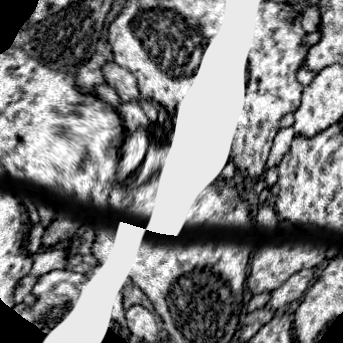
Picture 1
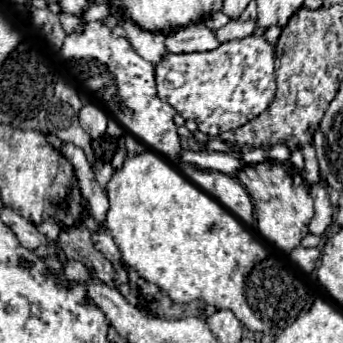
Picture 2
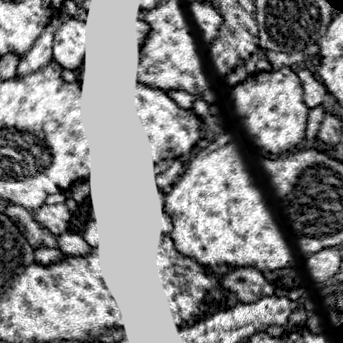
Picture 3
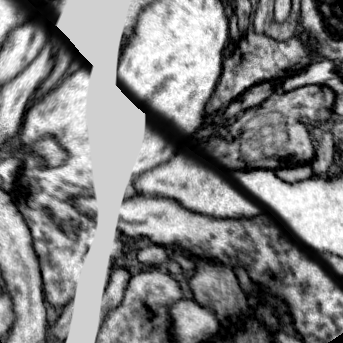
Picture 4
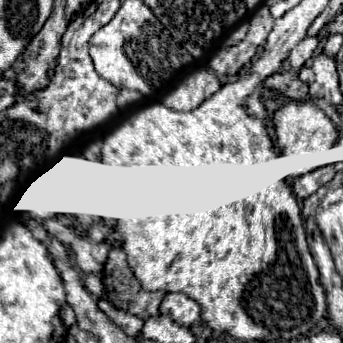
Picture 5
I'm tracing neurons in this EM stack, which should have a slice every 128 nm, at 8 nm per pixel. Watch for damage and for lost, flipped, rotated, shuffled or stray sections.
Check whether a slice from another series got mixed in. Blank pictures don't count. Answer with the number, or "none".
4

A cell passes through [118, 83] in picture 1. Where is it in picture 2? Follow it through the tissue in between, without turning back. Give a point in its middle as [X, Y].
[93, 120]

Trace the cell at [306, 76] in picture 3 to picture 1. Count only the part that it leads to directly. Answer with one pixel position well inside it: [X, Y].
[294, 287]

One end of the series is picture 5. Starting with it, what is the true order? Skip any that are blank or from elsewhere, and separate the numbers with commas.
5, 2, 3, 1

